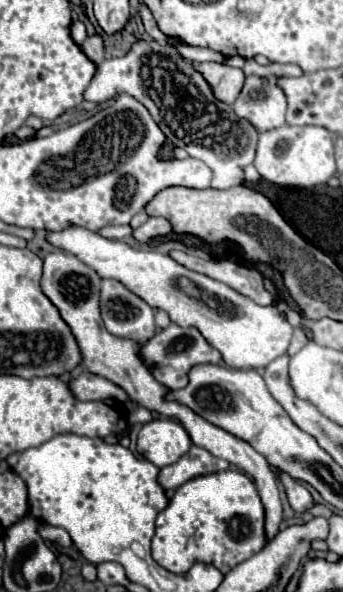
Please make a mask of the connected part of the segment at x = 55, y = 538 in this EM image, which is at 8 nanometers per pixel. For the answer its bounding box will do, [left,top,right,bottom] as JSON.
[42,524,72,548]

